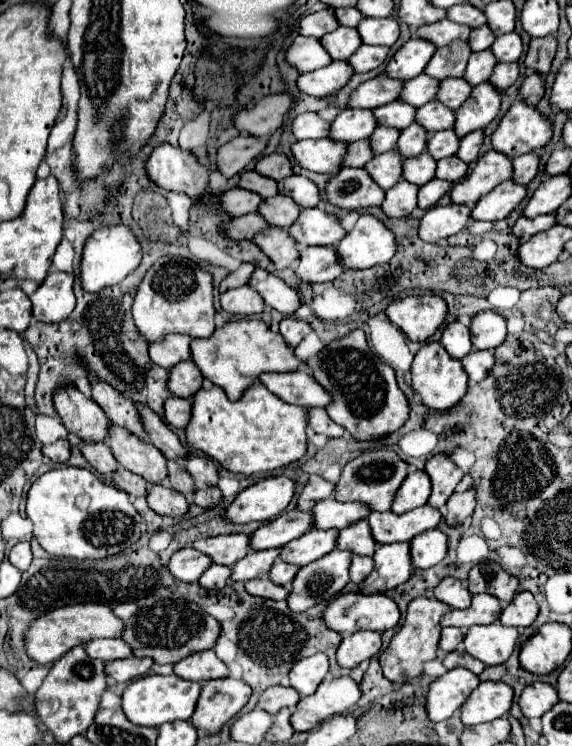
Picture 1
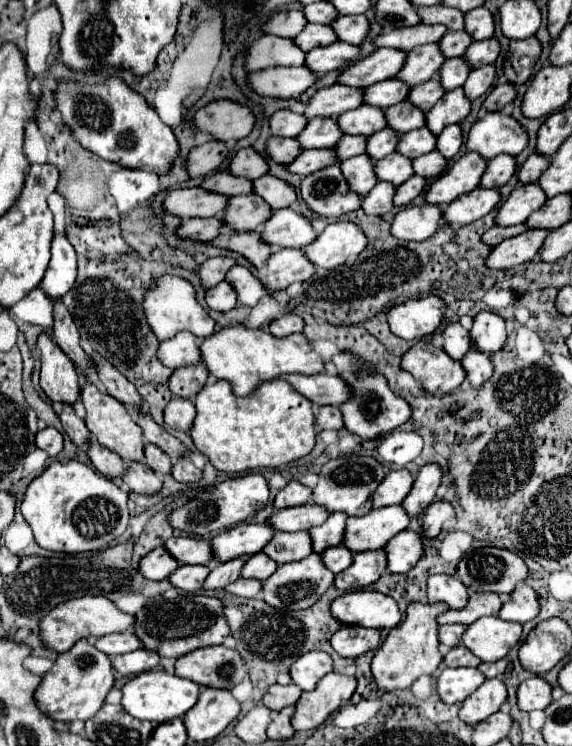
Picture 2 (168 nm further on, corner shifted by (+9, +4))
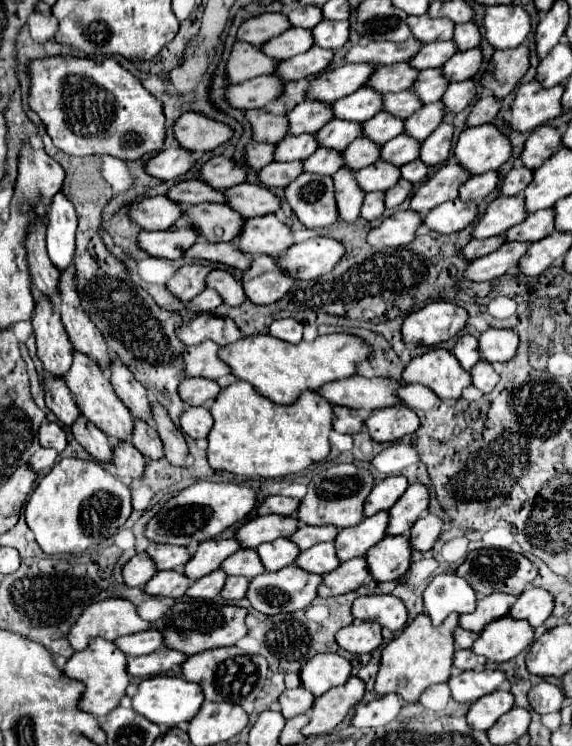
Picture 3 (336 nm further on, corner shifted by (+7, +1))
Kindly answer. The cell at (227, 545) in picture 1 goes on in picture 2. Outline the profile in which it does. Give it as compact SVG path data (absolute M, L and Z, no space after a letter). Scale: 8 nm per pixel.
M194 536L170 538L164 546L178 560L180 565L210 564L212 556L214 556L210 540L204 540L204 538L194 538Z

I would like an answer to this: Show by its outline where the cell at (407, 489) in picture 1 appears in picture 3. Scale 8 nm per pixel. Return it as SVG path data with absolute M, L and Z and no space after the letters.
M386 477L384 481L380 481L378 485L374 485L374 489L370 491L370 495L366 497L364 503L364 515L370 517L378 511L388 511L406 491L408 481L406 477Z

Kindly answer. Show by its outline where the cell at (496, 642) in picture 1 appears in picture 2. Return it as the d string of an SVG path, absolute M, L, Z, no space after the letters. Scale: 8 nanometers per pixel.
M498 616L478 618L462 634L462 644L482 662L496 662L520 640L522 624L504 622Z

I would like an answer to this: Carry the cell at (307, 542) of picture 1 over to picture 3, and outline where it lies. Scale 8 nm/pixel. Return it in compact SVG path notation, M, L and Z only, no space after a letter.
M276 539L270 543L258 545L258 555L266 571L278 571L290 563L294 563L294 555L298 555L298 547L290 543L290 539Z

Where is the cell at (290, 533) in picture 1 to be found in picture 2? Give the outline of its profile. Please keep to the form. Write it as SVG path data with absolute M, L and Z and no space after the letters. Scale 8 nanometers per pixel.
M270 522L262 524L238 524L230 530L220 532L212 540L212 548L216 548L218 562L228 562L238 556L252 556L262 552L262 548L272 540L278 530Z

